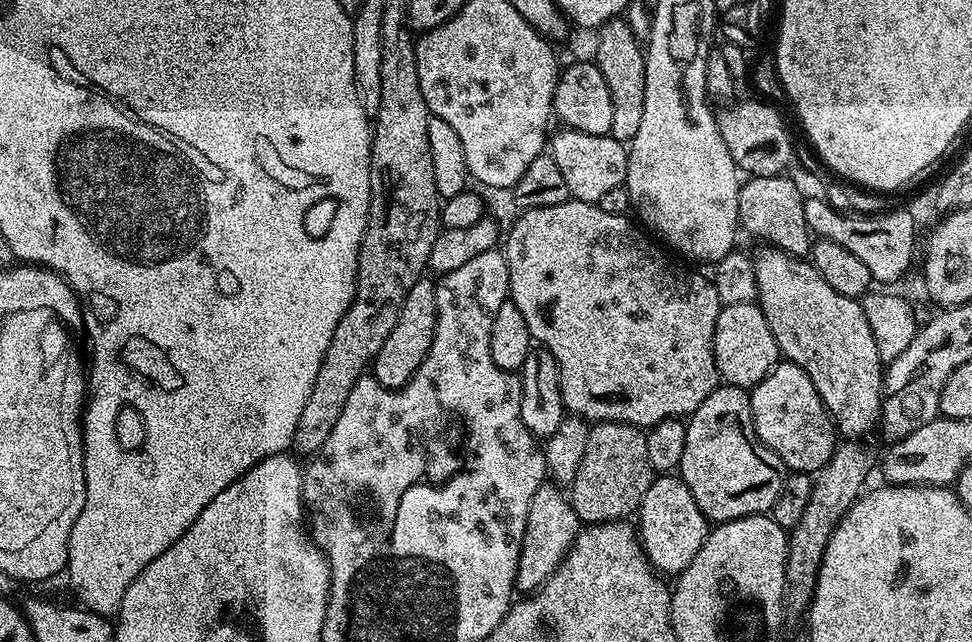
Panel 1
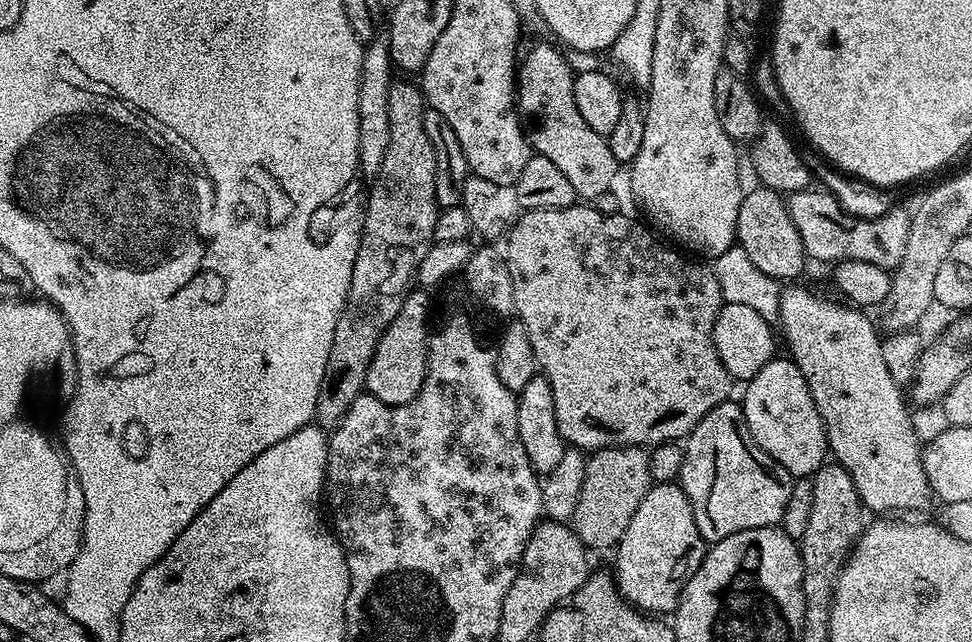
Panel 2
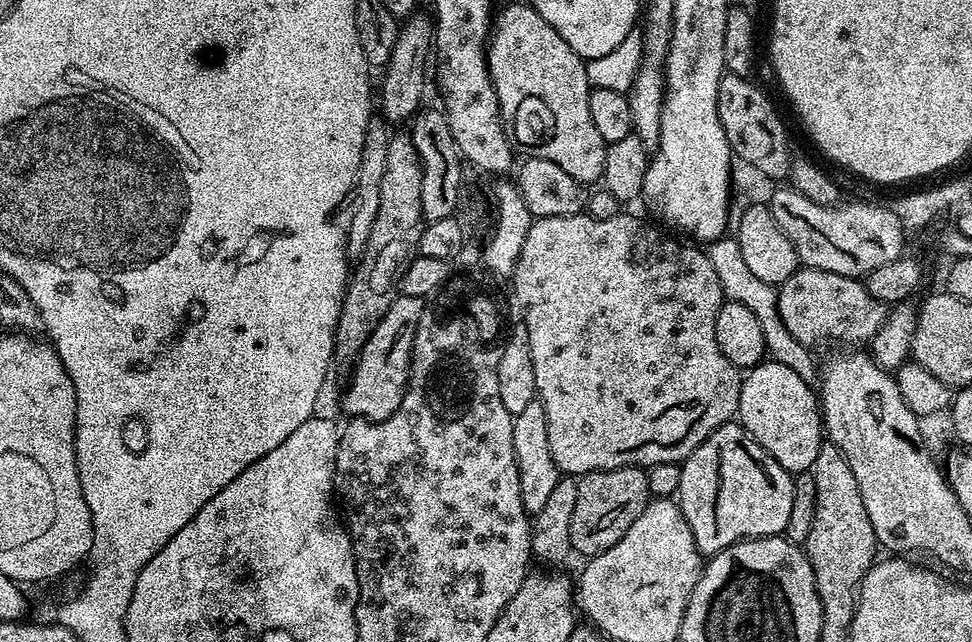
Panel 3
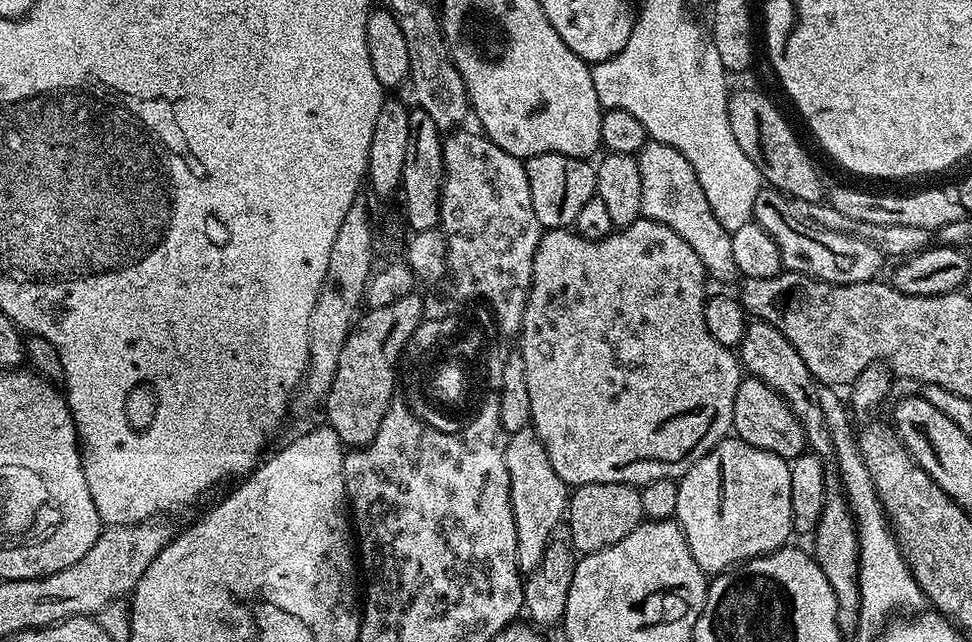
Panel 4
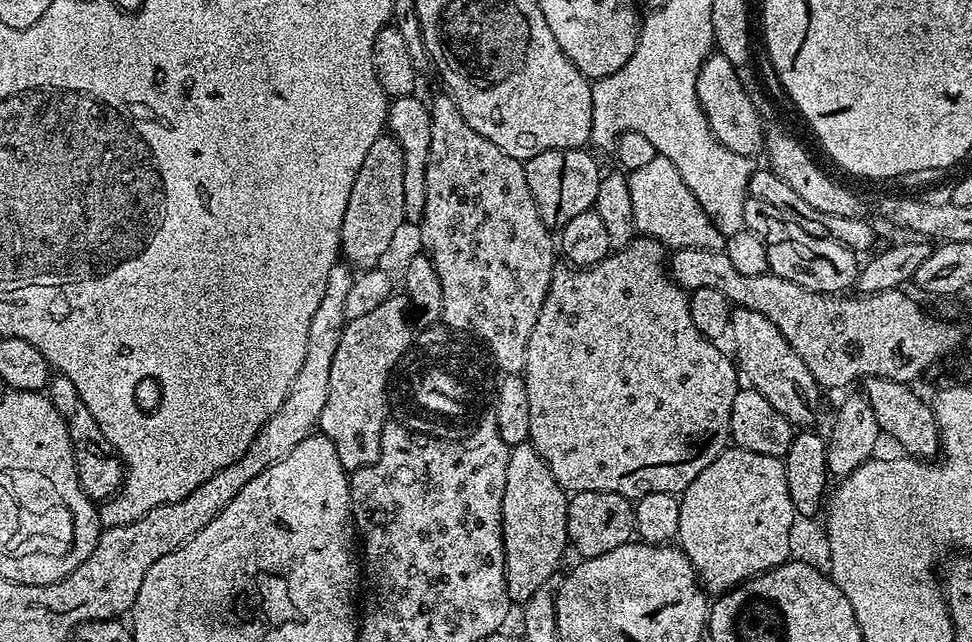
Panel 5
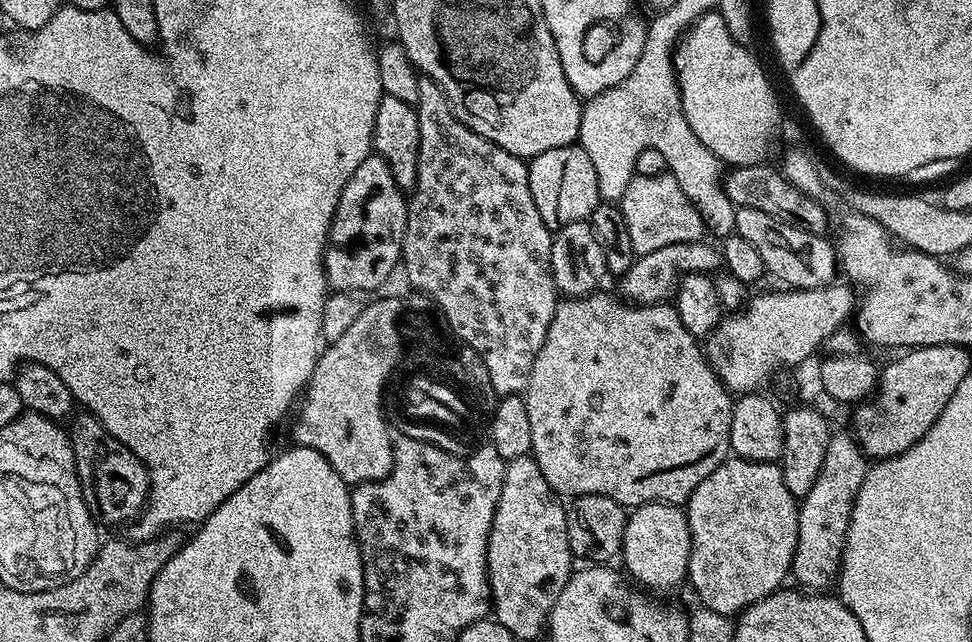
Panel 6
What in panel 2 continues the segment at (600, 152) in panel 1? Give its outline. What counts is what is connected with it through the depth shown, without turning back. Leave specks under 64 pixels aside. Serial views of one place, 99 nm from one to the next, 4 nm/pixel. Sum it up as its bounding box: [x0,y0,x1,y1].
[515,42,618,202]

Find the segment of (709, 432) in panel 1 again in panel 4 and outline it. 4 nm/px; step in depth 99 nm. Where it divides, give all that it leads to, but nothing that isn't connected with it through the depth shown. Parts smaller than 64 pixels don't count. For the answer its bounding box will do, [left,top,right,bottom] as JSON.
[674,438,793,574]

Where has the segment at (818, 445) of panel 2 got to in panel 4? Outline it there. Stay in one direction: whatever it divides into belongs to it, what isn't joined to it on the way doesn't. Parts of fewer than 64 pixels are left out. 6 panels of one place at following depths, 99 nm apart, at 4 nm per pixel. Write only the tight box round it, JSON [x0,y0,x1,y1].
[732,378,806,461]

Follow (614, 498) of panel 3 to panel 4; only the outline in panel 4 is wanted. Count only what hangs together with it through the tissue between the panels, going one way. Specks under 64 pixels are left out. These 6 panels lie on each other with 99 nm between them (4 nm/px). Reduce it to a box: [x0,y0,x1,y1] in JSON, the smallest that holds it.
[566,482,645,553]

